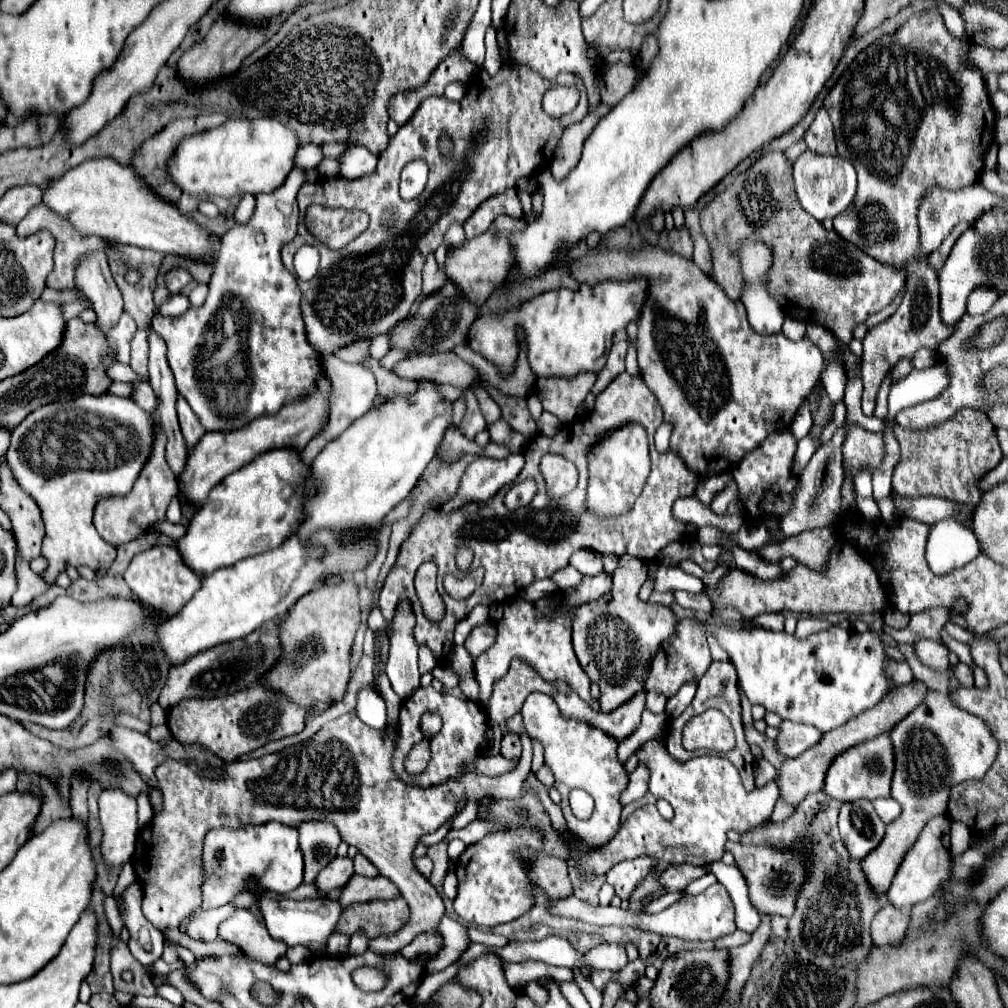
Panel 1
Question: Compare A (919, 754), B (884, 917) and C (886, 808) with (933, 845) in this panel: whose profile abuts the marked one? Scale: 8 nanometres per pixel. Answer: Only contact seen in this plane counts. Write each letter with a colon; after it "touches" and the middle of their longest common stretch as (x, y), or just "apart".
A: touches (910, 847)
B: touches (898, 907)
C: apart

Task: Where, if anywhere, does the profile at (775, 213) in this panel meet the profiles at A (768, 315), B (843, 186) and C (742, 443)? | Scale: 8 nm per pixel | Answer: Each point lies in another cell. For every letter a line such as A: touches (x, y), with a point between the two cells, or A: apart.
A: touches (768, 274)
B: touches (798, 198)
C: touches (723, 290)

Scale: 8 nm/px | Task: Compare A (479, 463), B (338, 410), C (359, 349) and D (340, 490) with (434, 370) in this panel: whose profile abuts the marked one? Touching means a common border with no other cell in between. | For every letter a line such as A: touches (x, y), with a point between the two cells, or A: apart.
A: apart
B: apart
C: apart
D: touches (428, 380)

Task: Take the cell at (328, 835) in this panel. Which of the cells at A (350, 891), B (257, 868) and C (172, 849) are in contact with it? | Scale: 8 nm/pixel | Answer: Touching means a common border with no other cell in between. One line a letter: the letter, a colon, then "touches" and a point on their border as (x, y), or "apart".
A: apart
B: touches (301, 852)
C: touches (326, 821)

